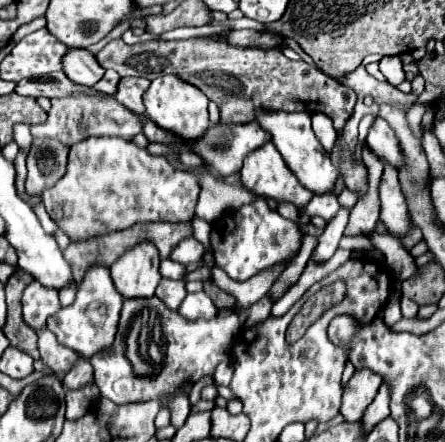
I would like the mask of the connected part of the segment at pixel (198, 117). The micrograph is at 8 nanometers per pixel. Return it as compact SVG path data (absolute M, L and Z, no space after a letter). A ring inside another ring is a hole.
M167 74L167 76L161 76L161 78L155 78L149 86L149 90L145 92L143 96L143 102L145 102L145 108L147 108L147 114L149 118L161 126L163 130L171 132L175 138L179 138L181 142L195 142L195 140L201 140L203 138L203 132L207 132L207 128L211 126L209 122L209 114L207 114L207 96L197 90L195 86L179 80L177 76L173 74Z

